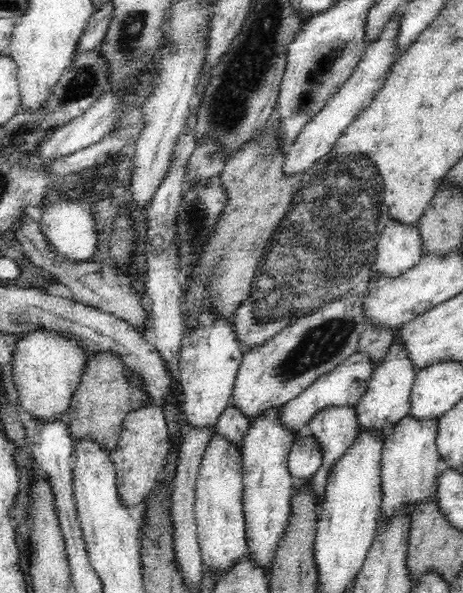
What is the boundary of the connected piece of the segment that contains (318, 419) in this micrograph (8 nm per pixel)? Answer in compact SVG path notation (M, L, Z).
M331 405L320 408L311 417L308 433L315 435L323 449L323 464L311 476L315 495L322 504L326 480L334 462L350 447L359 429L358 412L355 405Z

